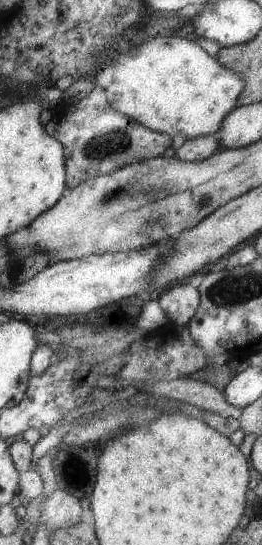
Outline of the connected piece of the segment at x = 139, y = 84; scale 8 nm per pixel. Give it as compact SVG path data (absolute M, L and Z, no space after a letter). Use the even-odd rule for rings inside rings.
M171 33L157 35L141 44L135 42L134 51L130 49L118 59L110 59L106 63L106 69L96 77L96 85L106 90L112 108L154 131L180 135L186 140L215 134L227 115L238 106L239 97L246 87L246 80L240 74L221 64L217 57L208 55L196 40Z

